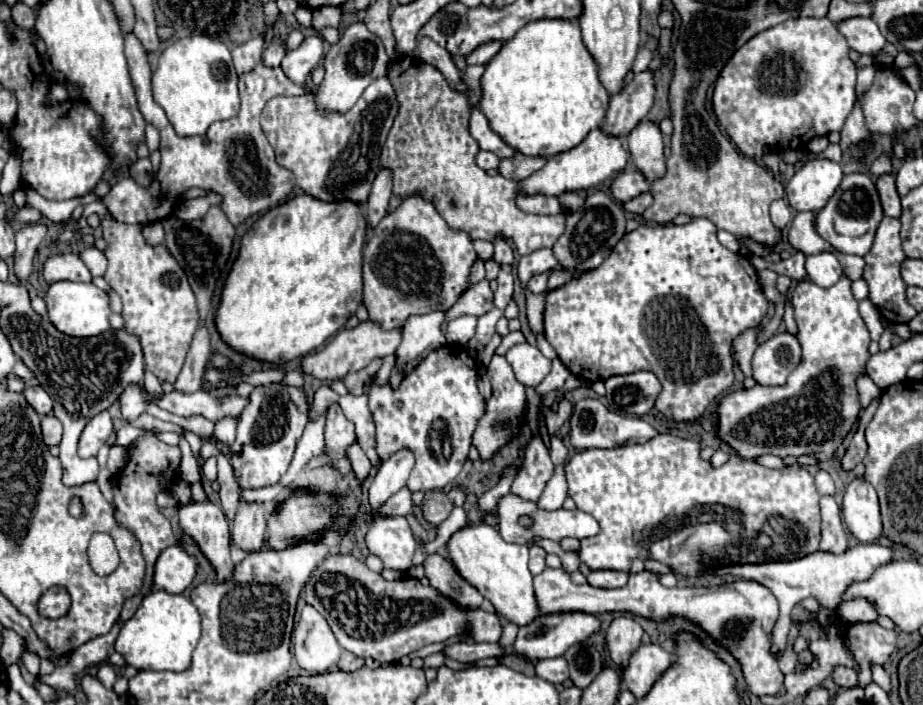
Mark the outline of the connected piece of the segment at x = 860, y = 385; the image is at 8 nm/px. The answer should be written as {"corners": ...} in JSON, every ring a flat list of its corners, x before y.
{"corners":[[862,373,862,375,856,379,856,389,858,389,858,397,860,397,860,405,862,405,862,407,868,407,870,401,882,393,866,373]]}

